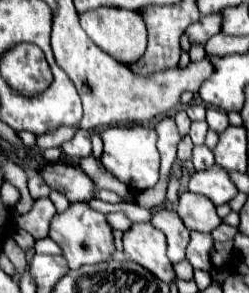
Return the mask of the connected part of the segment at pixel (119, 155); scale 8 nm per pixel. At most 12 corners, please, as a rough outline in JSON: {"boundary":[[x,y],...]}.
{"boundary":[[109,127],[103,165],[129,189],[159,180],[155,129]]}

